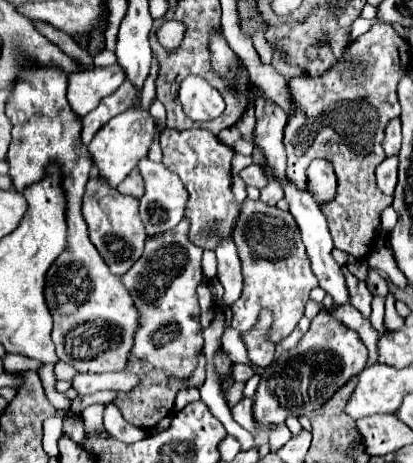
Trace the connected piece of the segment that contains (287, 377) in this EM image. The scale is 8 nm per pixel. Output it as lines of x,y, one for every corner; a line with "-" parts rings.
322,310
310,324
310,330
302,336
296,348
280,354
276,364
260,374
260,384
254,396
254,420
262,428
284,424
288,416
304,416
326,404
354,376
358,376
368,362
368,350
358,340
358,334
344,324
326,316

